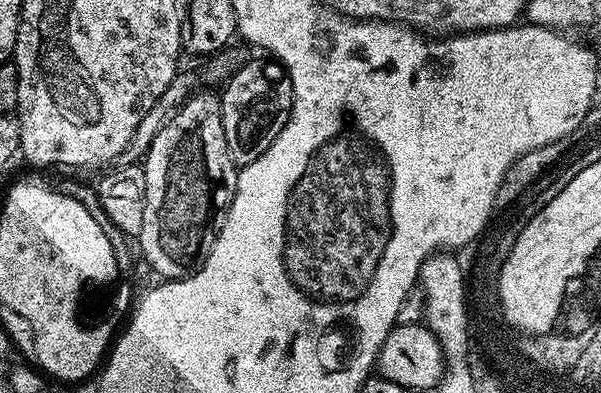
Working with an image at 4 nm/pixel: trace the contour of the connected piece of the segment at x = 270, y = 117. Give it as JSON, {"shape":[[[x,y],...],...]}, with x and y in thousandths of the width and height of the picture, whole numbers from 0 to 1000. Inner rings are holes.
{"shape":[[[438,150],[444,153],[418,153],[406,168],[406,173],[393,170],[389,181],[386,181],[381,201],[376,206],[374,221],[378,221],[378,226],[374,226],[373,234],[368,234],[371,318],[374,321],[374,361],[381,372],[384,405],[398,422],[421,412],[428,402],[434,402],[434,392],[441,392],[441,382],[448,382],[448,372],[454,372],[454,361],[461,351],[461,341],[468,341],[468,331],[474,321],[474,310],[481,310],[481,290],[484,288],[484,272],[488,270],[488,219],[484,216],[484,201],[478,196],[478,181],[473,178],[469,163],[459,158],[456,150]]]}

